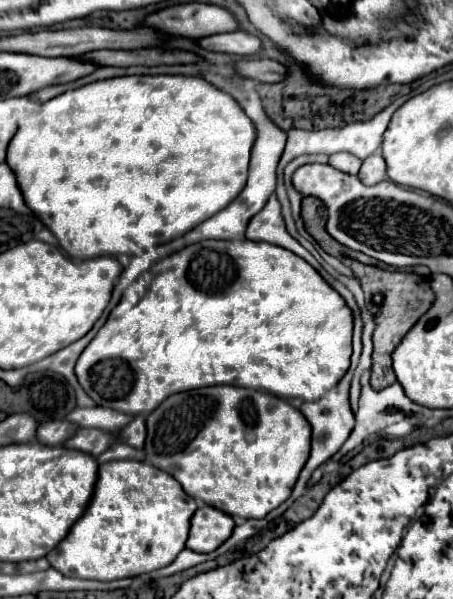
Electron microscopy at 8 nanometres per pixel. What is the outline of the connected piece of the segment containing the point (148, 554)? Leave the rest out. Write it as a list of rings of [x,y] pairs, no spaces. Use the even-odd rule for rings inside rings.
[[[108,461],[98,467],[98,481],[84,515],[46,559],[66,577],[116,581],[170,565],[184,549],[196,503],[172,475],[144,461]]]

